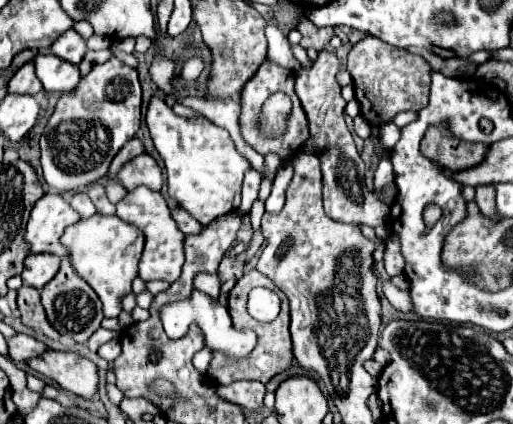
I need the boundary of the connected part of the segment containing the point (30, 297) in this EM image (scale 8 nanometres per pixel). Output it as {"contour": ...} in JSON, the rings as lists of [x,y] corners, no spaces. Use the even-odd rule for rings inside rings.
{"contour":[[[23,285],[19,289],[19,297],[17,297],[17,305],[19,305],[19,311],[21,311],[21,321],[35,329],[35,331],[41,331],[45,337],[57,341],[59,339],[59,333],[49,325],[47,317],[45,317],[45,311],[41,307],[41,301],[39,301],[39,291],[29,287],[29,285]]]}

